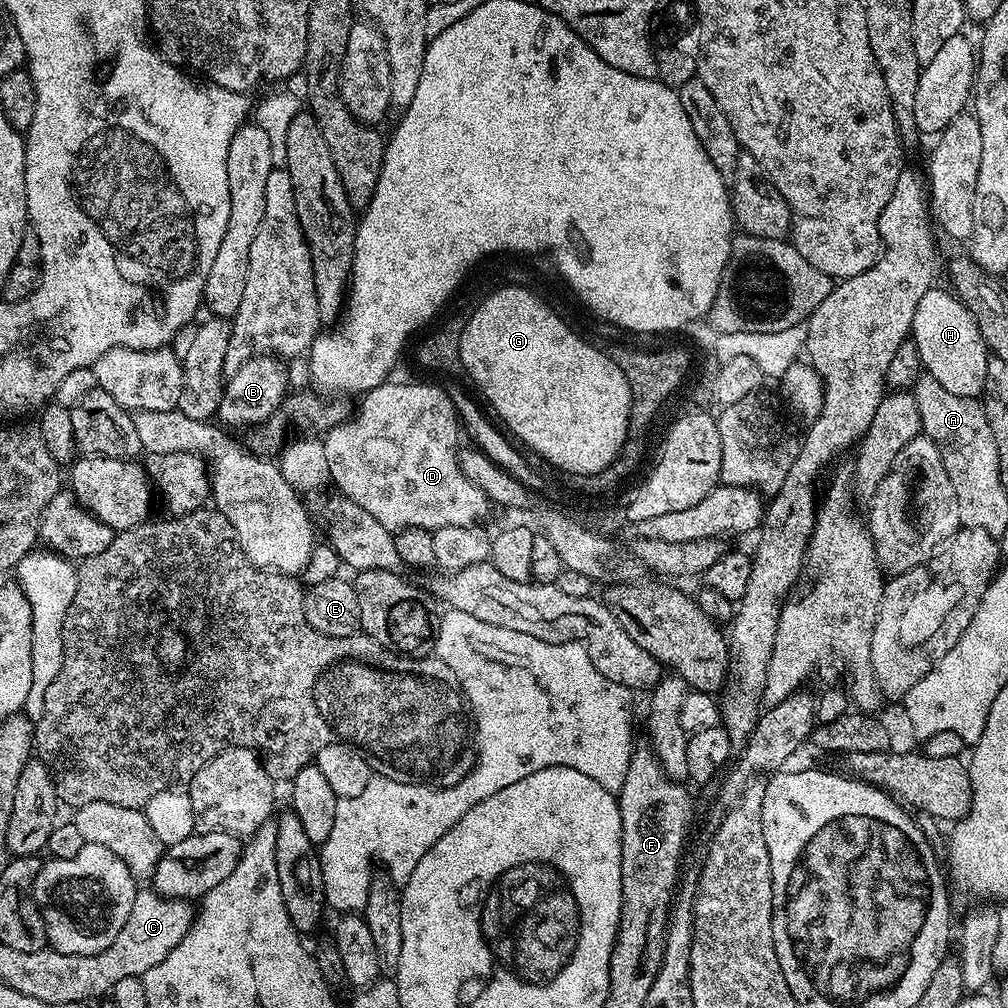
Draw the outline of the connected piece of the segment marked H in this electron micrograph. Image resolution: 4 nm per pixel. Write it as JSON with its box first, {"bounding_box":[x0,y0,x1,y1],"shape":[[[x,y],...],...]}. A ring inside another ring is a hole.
{"bounding_box":[909,286,990,399],"shape":[[[934,286],[922,296],[914,308],[909,335],[919,352],[923,371],[950,394],[977,399],[983,393],[990,353],[976,319],[951,291]]]}

